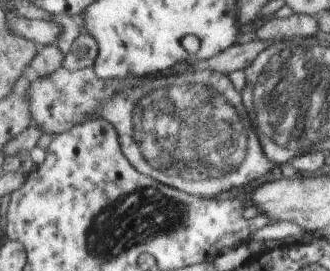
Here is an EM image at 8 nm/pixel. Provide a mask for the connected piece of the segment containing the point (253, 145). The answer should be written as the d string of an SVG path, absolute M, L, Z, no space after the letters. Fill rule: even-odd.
M64 65L58 70L54 71L46 77L38 77L32 82L32 85L27 91L27 100L30 102L30 109L33 115L34 121L37 125L43 129L43 133L50 135L60 135L64 132L70 131L73 127L79 126L84 122L90 120L93 111L97 117L107 119L109 122L115 125L117 132L119 133L119 140L122 145L123 152L127 155L127 158L132 162L132 165L136 166L143 174L147 174L154 179L157 179L163 184L168 184L173 188L180 191L198 196L198 197L216 197L224 191L230 191L231 189L237 192L242 192L248 188L252 181L260 179L262 175L266 175L268 171L272 171L276 167L277 163L272 161L263 148L261 142L260 133L257 132L256 120L253 120L253 113L248 111L243 100L243 93L239 92L234 85L234 82L230 79L229 74L224 72L215 72L212 70L186 70L185 72L175 73L169 76L133 76L116 79L104 79L101 78L94 67L82 68L80 70L69 70Z

